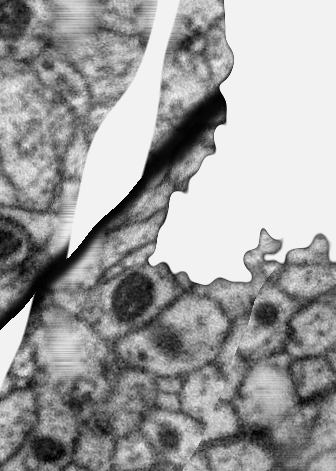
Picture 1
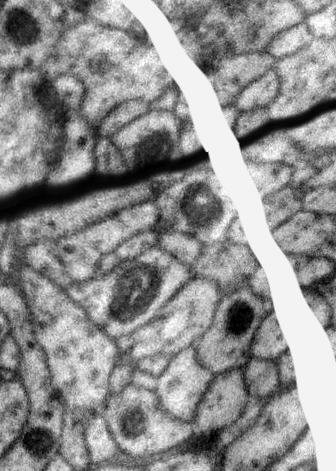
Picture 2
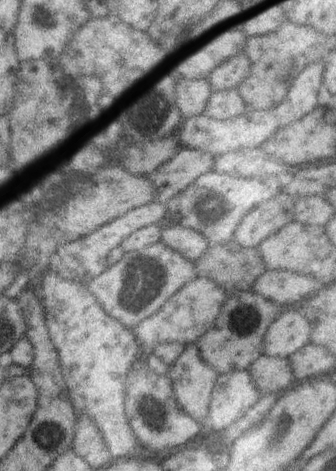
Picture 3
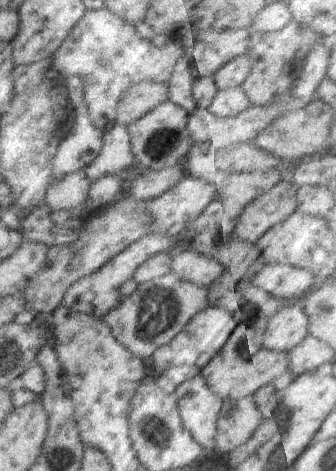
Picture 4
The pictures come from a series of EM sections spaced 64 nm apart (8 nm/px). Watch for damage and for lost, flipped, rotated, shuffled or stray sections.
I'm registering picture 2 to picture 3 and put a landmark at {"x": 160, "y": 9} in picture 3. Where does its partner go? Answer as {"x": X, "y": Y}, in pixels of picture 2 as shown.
{"x": 163, "y": 0}

